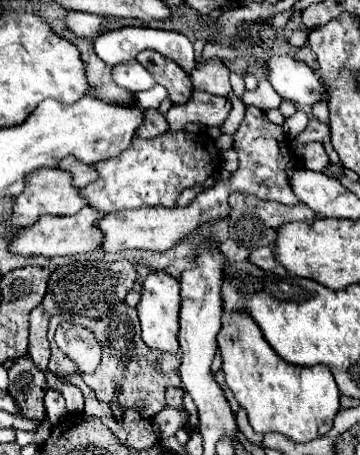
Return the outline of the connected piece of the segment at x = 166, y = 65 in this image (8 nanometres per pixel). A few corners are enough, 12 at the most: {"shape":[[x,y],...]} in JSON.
{"shape":[[152,50],[136,60],[183,105],[194,88],[176,62]]}

